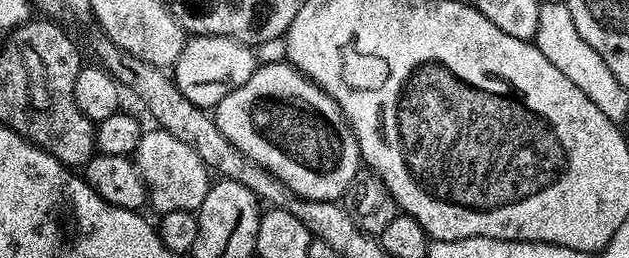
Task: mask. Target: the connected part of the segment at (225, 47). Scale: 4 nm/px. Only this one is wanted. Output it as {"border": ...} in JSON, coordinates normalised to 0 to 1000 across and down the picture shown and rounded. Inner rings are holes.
{"border":[[[350,136],[304,140],[297,155],[293,198],[286,198],[286,229],[273,260],[273,295],[280,341],[308,407],[334,430],[375,337],[394,322],[394,306],[407,264],[404,194],[396,174],[382,167],[367,143]]]}

